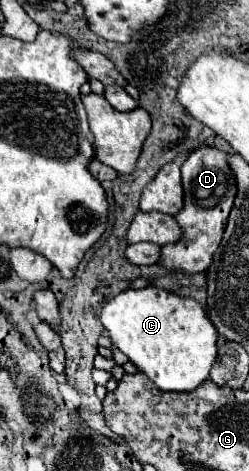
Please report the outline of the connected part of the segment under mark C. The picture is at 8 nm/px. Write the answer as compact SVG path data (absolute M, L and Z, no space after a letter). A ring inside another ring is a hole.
M156 287L128 289L104 305L100 319L114 347L162 391L194 391L208 379L216 361L218 331L196 299Z

